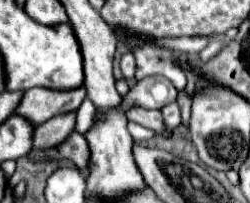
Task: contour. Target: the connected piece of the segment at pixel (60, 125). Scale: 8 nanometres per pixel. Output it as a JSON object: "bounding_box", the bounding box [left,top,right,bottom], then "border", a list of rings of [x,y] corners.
{"bounding_box":[33,113,75,151],"border":[[[75,113],[59,115],[37,125],[33,131],[33,149],[47,151],[61,145],[73,131],[73,127],[75,127]]]}

